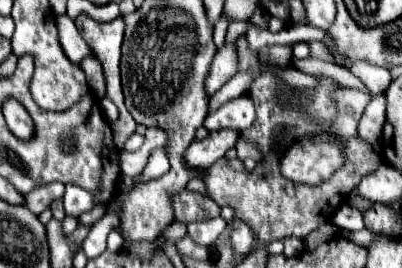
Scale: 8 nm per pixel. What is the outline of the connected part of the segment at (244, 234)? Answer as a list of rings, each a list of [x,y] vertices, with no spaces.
[[[236,222],[234,224],[234,230],[232,230],[232,242],[234,242],[236,252],[248,252],[250,246],[252,246],[250,226],[248,224],[242,224],[242,222]]]

